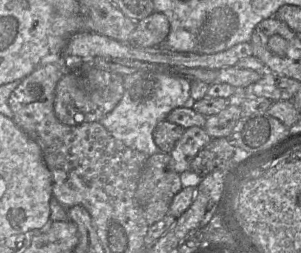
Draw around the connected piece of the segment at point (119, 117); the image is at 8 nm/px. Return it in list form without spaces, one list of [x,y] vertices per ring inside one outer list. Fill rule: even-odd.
[[[139,71],[123,77],[124,94],[116,107],[99,123],[117,140],[148,157],[160,151],[153,139],[157,125],[178,107],[184,107],[190,99],[191,83],[170,75],[167,71]]]

